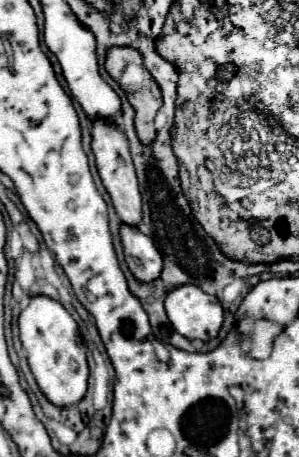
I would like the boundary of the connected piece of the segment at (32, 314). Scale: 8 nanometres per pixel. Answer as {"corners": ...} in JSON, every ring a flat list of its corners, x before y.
{"corners":[[30,296,30,304,18,316,18,328,20,342,28,352,30,370,44,396,56,406,72,406,80,402,86,394,88,364,78,324,68,310,48,296]]}

